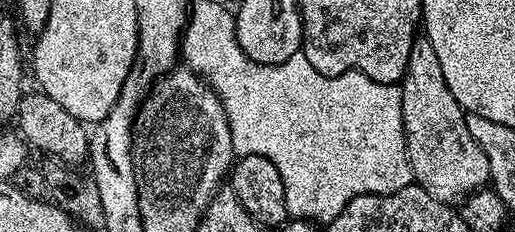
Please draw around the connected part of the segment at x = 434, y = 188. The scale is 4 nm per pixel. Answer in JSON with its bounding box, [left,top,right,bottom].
[399,38,490,205]

